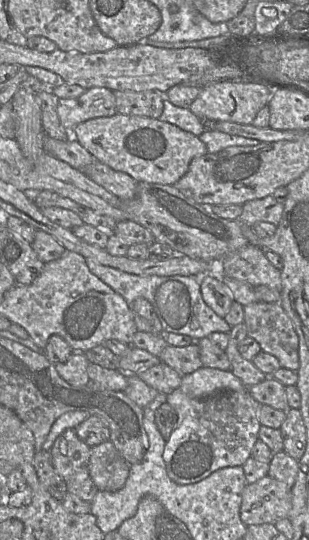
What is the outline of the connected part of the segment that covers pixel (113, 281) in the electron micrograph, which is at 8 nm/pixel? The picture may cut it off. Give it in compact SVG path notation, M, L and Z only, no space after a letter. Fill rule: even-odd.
M85 258L85 260L89 270L121 295L128 304L139 297L148 300L160 320L163 334L183 334L197 341L209 337L213 332L229 334L232 328L224 318L218 316L204 302L200 291L200 277L181 275L139 276L102 265L92 258Z

